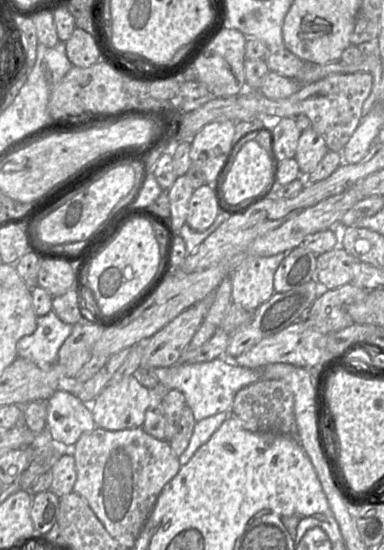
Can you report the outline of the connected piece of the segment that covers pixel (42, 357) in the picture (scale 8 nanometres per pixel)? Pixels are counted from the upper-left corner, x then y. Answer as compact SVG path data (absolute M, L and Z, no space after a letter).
M54 310L38 316L36 330L17 342L17 356L34 362L41 369L48 369L56 362L58 351L72 329L73 325L61 321Z

